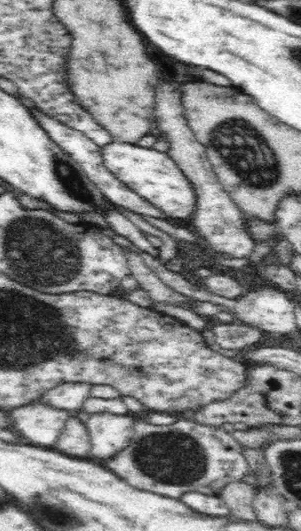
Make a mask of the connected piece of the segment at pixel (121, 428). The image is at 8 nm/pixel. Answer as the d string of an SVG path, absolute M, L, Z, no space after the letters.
M107 411L90 413L85 422L91 441L89 458L100 464L117 455L137 435L137 421L128 414L116 415Z

